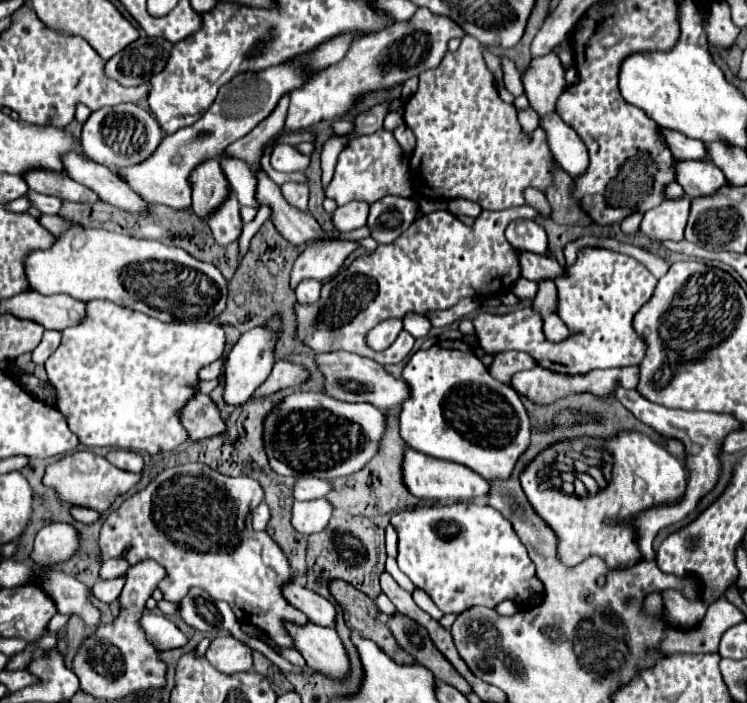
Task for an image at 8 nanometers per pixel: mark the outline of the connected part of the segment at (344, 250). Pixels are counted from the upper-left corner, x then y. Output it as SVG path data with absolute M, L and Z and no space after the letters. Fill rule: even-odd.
M341 240L309 244L293 264L291 290L299 286L299 280L319 280L319 282L331 280L343 266L345 258L355 248L357 248L355 242L341 242Z

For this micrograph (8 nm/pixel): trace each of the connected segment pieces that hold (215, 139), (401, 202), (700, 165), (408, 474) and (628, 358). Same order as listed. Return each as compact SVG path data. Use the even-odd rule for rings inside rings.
M343 34L333 40L327 40L319 44L311 54L299 56L293 64L281 64L279 68L265 68L263 72L241 72L231 80L231 84L225 84L219 90L219 96L215 98L215 104L203 114L203 120L197 120L195 124L181 128L175 134L167 134L159 148L143 162L131 166L131 168L119 168L119 176L149 204L165 204L171 208L189 208L191 206L191 172L203 164L209 158L219 156L231 142L243 138L247 132L255 128L263 118L267 118L273 108L277 106L279 98L295 88L299 88L305 82L305 74L301 74L299 66L307 66L313 70L327 68L335 62L339 62L349 42L355 34Z
M383 196L383 200L371 204L367 228L371 230L371 238L377 244L391 244L411 226L415 216L415 200L401 196Z
M675 162L677 168L677 182L683 186L687 196L711 196L719 192L719 188L727 186L727 178L713 162Z
M409 448L403 458L403 482L409 488L409 492L421 500L433 498L433 500L451 500L451 502L471 502L475 498L487 496L491 490L489 482L471 468L425 456L413 448Z
M583 248L565 276L555 280L559 292L559 316L567 322L571 336L563 344L547 342L543 320L531 308L507 316L479 314L473 324L479 346L487 354L523 350L547 370L563 374L583 374L595 368L617 368L641 364L647 344L633 328L633 316L651 298L657 278L635 258L605 248Z

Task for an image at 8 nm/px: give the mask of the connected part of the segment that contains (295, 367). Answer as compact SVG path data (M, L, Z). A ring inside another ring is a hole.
M281 358L275 362L269 378L253 392L253 398L267 398L283 388L305 384L307 380L309 380L309 372L305 366L299 366L299 364L289 362L287 358Z

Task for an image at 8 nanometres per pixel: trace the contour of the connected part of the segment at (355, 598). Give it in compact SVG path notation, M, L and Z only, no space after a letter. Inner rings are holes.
M333 580L329 588L335 600L343 606L345 622L351 630L359 632L363 638L373 640L397 664L415 664L415 660L397 644L389 626L381 620L377 604L367 594L351 588L351 584L343 580Z

